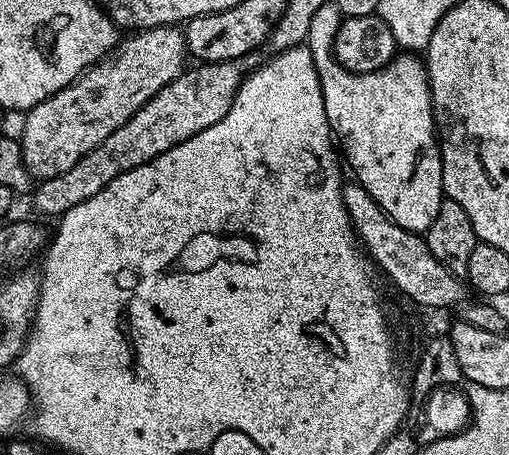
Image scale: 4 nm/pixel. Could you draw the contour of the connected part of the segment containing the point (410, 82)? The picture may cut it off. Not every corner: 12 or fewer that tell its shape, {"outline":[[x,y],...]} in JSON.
{"outline":[[306,43],[328,125],[372,200],[427,232],[445,194],[428,70],[356,75]]}

